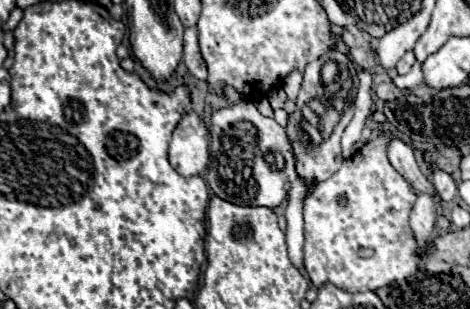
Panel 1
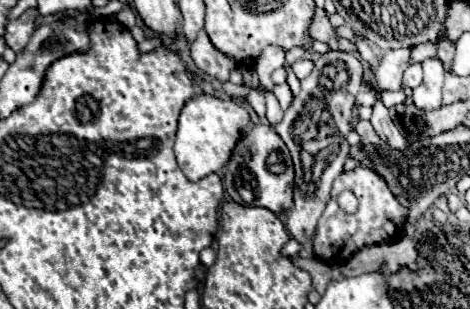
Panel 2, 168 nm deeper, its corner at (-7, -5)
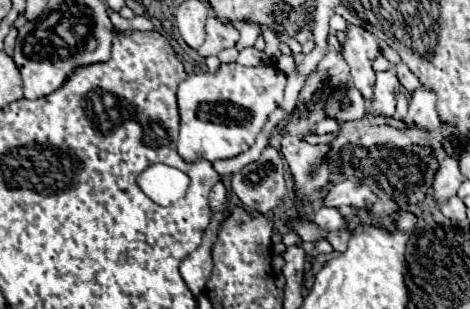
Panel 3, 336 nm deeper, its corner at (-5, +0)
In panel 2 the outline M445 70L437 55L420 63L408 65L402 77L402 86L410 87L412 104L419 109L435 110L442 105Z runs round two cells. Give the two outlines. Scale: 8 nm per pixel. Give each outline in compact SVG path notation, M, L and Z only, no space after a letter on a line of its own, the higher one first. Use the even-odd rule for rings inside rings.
M437 55L422 63L424 77L422 84L413 88L412 104L419 109L435 110L442 105L445 70Z
M411 63L408 65L402 77L402 86L410 87L411 89L417 88L422 84L424 72L420 63Z

